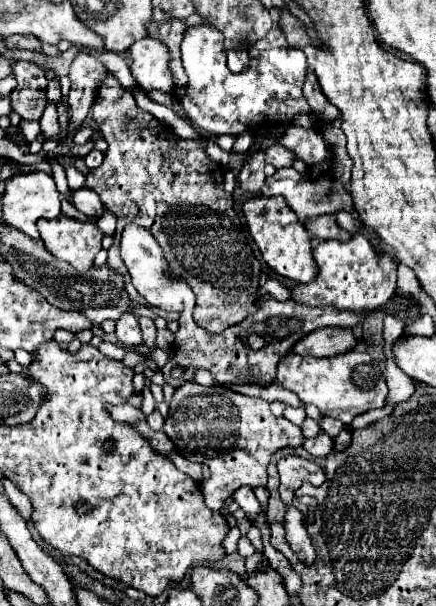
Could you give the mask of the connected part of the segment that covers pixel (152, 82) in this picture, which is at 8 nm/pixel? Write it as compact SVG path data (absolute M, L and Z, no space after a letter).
M153 37L139 39L127 49L129 67L133 73L133 79L143 87L145 91L173 91L171 83L171 71L169 71L169 55L167 47L163 43L155 41Z

